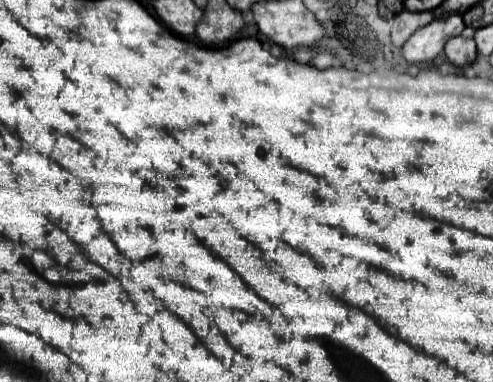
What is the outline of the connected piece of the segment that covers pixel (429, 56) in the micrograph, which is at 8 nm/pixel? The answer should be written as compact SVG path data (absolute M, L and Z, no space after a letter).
M460 14L434 20L410 36L410 40L402 46L402 56L412 64L434 60L442 52L444 44L450 38L460 36L462 30L464 22Z

